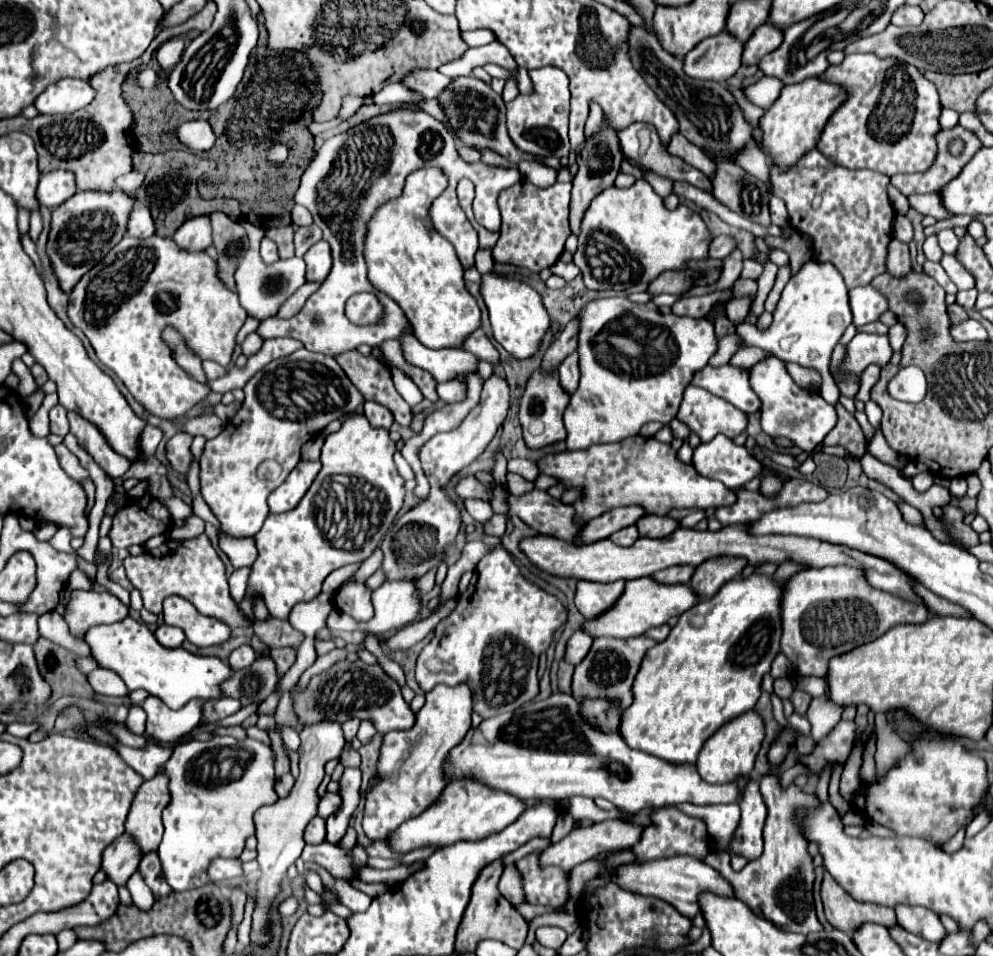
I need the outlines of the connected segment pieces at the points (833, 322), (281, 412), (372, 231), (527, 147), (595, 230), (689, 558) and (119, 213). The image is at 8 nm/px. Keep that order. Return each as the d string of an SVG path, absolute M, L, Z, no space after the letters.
M809 260L797 276L793 276L777 304L777 310L773 314L773 324L761 332L755 326L737 326L737 334L743 340L743 346L759 346L773 356L785 360L785 362L797 362L807 368L815 368L821 378L825 392L821 396L829 402L835 404L839 400L839 388L833 382L833 376L829 372L829 362L831 362L831 352L837 346L839 338L843 336L845 328L851 324L851 310L849 310L849 298L847 298L847 286L837 272L833 264L817 264L815 260Z
M305 348L299 350L299 360L271 362L269 366L265 366L245 384L243 392L245 400L241 410L217 438L207 440L203 454L199 458L201 496L215 514L215 518L219 520L221 532L233 538L249 538L261 530L269 514L267 496L279 484L283 484L289 472L297 466L297 462L301 460L301 446L307 440L315 438L329 422L347 418L349 414L357 412L359 404L363 404L363 396L347 378L347 374L341 370L341 366L335 362L335 358L309 352Z
M437 168L415 170L409 174L401 198L395 198L381 206L369 222L365 240L365 260L369 266L369 280L377 290L389 294L405 312L413 326L413 336L427 348L461 348L463 342L481 326L481 310L475 298L469 294L463 282L463 266L455 254L451 242L433 230L429 220L431 202L447 188L447 176Z
M553 66L529 70L529 76L533 80L533 92L519 94L513 102L507 104L507 130L511 134L511 140L523 152L535 156L565 158L569 154L569 78L563 70Z
M637 180L631 188L607 188L603 190L585 212L581 234L579 234L579 250L573 262L579 266L585 286L589 290L627 290L635 284L649 284L661 272L667 270L687 270L689 260L707 260L709 258L709 244L713 236L703 222L703 218L687 206L679 206L677 210L667 210L663 206L661 196L657 196L649 182Z
M735 524L735 526L725 526L719 532L697 532L691 528L679 528L673 534L665 536L665 538L639 538L633 546L623 548L617 546L615 542L607 540L599 540L599 542L591 542L591 544L569 544L565 540L559 538L551 538L551 536L533 536L533 538L525 538L519 544L521 552L543 572L557 576L557 578L575 578L575 580L589 580L589 582L615 582L615 580L635 580L635 578L643 578L643 576L651 576L659 570L665 570L669 566L677 566L677 564L691 564L691 566L699 566L701 562L705 562L707 558L715 558L715 556L743 556L749 560L749 564L757 564L757 562L777 562L781 564L783 560L795 560L807 566L831 566L831 564L847 564L847 566L855 566L861 568L867 574L867 580L871 586L887 590L891 594L899 594L903 598L921 602L915 592L911 590L911 582L913 578L909 578L907 574L903 574L899 568L895 568L891 562L859 552L859 550L851 550L847 546L835 546L823 540L815 540L815 538L803 538L803 536L751 536L747 532L747 528L743 524Z
M87 190L77 192L53 210L47 254L65 292L71 292L81 276L89 272L99 260L103 260L105 254L127 234L127 218L133 210L133 202L135 196L123 190Z

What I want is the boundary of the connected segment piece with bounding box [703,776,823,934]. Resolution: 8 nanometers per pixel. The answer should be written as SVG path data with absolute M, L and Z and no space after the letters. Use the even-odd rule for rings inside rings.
M775 776L761 778L761 794L767 806L767 820L763 828L765 848L759 860L751 860L747 862L747 866L743 866L743 870L733 872L727 860L727 852L713 850L707 858L703 858L703 862L707 862L707 866L715 866L719 874L723 874L723 878L727 878L731 886L735 886L735 898L743 900L755 914L761 914L777 928L801 934L819 932L823 930L823 926L819 924L813 906L813 864L811 856L807 854L807 842L793 822L797 808L817 806L819 800L815 798L815 794L801 792L801 788L797 788L795 784L791 784L789 788L781 788Z

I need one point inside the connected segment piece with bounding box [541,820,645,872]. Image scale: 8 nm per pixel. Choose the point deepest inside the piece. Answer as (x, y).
(583, 844)

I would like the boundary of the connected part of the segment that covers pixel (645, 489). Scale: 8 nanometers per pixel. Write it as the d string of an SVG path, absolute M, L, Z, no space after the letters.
M631 436L617 444L597 444L581 452L549 454L537 466L541 474L557 476L567 488L583 488L583 498L573 504L577 518L583 520L591 520L607 510L629 504L641 504L649 514L667 514L671 508L707 510L735 502L735 494L727 486L703 478L693 466L679 462L671 444L645 436Z

